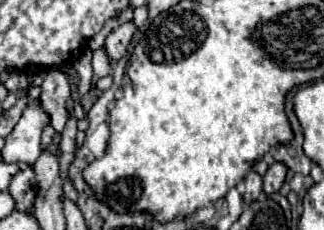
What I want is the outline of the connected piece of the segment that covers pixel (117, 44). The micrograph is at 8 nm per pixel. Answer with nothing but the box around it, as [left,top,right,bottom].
[105,21,137,61]

